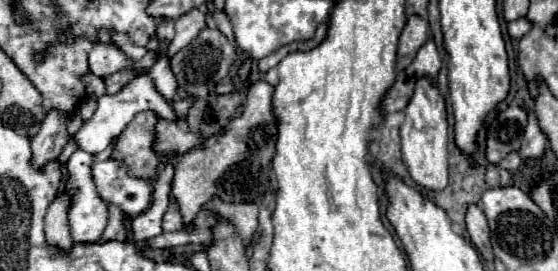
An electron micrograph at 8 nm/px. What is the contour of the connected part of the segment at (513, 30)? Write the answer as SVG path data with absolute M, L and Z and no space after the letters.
M520 18L520 20L516 20L516 22L510 22L508 24L508 32L510 32L510 38L516 38L516 40L520 40L528 30L530 30L532 26L530 26L530 22L526 20L526 18Z

